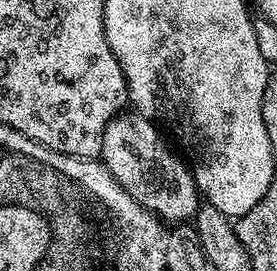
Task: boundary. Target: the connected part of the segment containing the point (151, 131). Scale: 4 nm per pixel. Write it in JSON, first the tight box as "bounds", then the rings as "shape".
{"bounds":[99,111,202,222],"shape":[[[125,111],[106,127],[106,135],[102,135],[99,160],[108,168],[114,180],[143,209],[155,213],[162,222],[191,222],[202,204],[202,198],[196,181],[192,178],[192,170],[177,156],[166,137],[164,142],[163,136],[165,137],[165,134],[155,121],[147,121],[141,113]]]}

